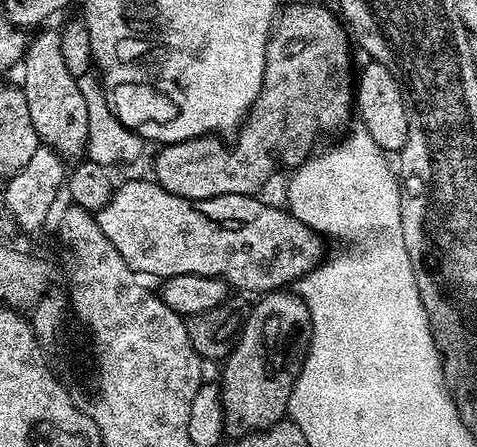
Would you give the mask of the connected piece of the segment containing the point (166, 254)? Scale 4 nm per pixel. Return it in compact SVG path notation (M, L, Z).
M152 179L129 180L126 184L116 185L113 196L101 212L96 213L95 223L107 242L115 246L123 262L127 262L127 266L142 277L168 278L181 274L218 276L230 289L242 288L245 292L264 294L296 285L301 277L316 268L323 259L323 240L284 207L272 208L257 199L261 198L227 194L206 200L188 200L163 190Z

